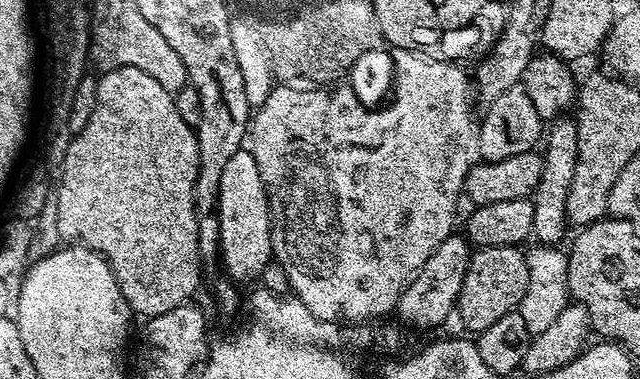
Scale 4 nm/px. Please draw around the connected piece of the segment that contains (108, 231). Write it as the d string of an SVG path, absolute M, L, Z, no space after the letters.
M117 68L98 75L95 83L97 101L93 108L93 116L89 116L89 124L85 124L82 132L72 137L69 152L65 156L65 164L57 178L57 193L53 201L57 204L57 232L64 243L75 248L92 250L100 254L111 266L113 276L117 280L117 288L121 288L121 296L129 304L132 315L143 314L144 319L161 316L163 312L173 312L178 306L188 305L199 286L199 213L195 207L195 185L199 180L199 136L198 133L181 120L181 112L175 103L175 95L170 94L149 72L141 72L141 68Z

